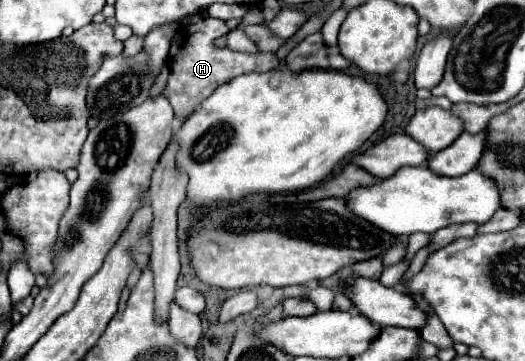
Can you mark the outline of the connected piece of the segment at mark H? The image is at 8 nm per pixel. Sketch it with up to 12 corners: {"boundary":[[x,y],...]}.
{"boundary":[[180,26],[162,94],[184,120],[218,86],[280,64],[274,52],[216,48],[229,30]]}

